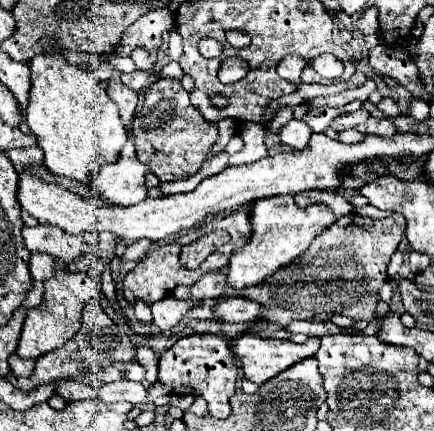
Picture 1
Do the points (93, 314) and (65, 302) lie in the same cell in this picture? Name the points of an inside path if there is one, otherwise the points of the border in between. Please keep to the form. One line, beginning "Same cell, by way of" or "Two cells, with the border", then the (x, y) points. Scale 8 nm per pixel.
Two cells, with the border (36, 360), (48, 351), (53, 351), (62, 346), (68, 339), (71, 339), (80, 329), (84, 307), (88, 303), (96, 301)

